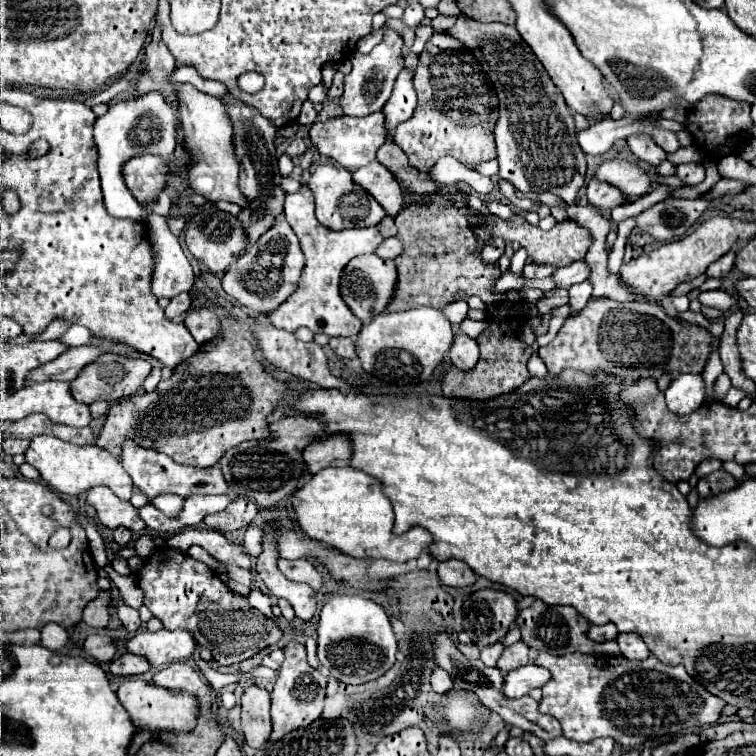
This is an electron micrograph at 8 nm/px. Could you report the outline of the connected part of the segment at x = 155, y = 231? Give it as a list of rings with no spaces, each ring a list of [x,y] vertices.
[[[151,214],[148,216],[148,225],[155,258],[152,292],[158,298],[174,298],[182,292],[190,292],[194,284],[194,272],[190,260],[182,252],[178,237],[170,232],[167,219]]]

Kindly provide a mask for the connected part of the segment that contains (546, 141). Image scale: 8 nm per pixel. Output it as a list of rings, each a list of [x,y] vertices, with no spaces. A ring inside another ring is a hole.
[[[460,14],[448,34],[464,42],[476,54],[500,100],[500,118],[494,136],[496,142],[514,142],[514,160],[500,160],[500,178],[508,180],[520,192],[552,192],[568,206],[578,204],[578,190],[584,186],[586,158],[576,140],[572,110],[518,30],[506,24],[480,24]],[[534,136],[540,138],[538,148],[534,146]]]

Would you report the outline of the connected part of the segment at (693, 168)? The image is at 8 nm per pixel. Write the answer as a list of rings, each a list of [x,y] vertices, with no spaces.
[[[680,164],[678,172],[676,172],[676,176],[680,180],[684,180],[688,186],[700,184],[704,180],[704,174],[706,174],[706,170],[702,164]]]

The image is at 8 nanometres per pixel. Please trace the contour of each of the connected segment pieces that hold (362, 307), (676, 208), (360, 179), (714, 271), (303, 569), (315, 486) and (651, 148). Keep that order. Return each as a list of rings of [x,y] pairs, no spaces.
[[[364,254],[364,256],[354,258],[344,270],[340,290],[342,290],[344,302],[352,308],[352,312],[364,324],[368,324],[374,316],[382,314],[394,298],[394,292],[396,292],[396,264],[394,264],[394,260],[382,260],[376,254]]]
[[[666,198],[638,214],[636,222],[640,230],[648,232],[660,242],[666,242],[682,238],[708,208],[710,202],[704,198]]]
[[[370,162],[364,168],[358,168],[354,174],[354,182],[368,190],[378,204],[386,210],[388,216],[396,216],[404,206],[404,190],[400,182],[394,178],[390,170],[386,170],[380,162]]]
[[[734,246],[728,254],[724,254],[720,260],[716,260],[714,264],[710,264],[710,266],[708,266],[708,270],[706,270],[708,278],[726,276],[726,274],[732,270],[732,266],[734,266],[734,258],[736,258],[736,254],[738,254],[738,246]]]
[[[278,558],[278,568],[280,568],[280,572],[288,580],[306,582],[314,590],[320,590],[322,588],[322,576],[320,576],[320,572],[316,570],[316,566],[312,566],[304,558],[300,558],[300,560],[284,560],[284,558]]]
[[[324,468],[290,498],[296,522],[310,538],[320,540],[352,558],[384,558],[406,562],[426,552],[432,536],[424,528],[412,528],[402,536],[392,534],[392,504],[380,490],[380,484],[362,470]]]
[[[632,136],[626,142],[632,154],[652,168],[658,168],[666,160],[666,152],[660,150],[660,146],[656,146],[648,136]]]

